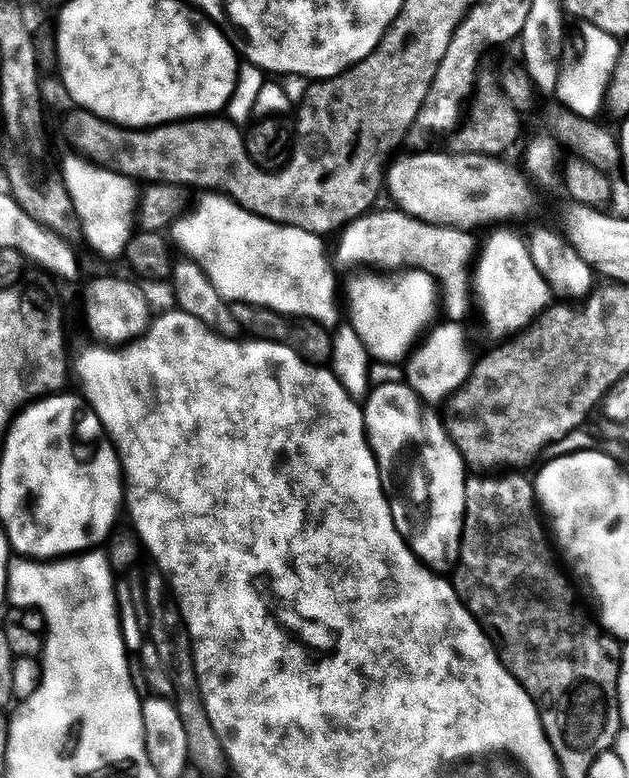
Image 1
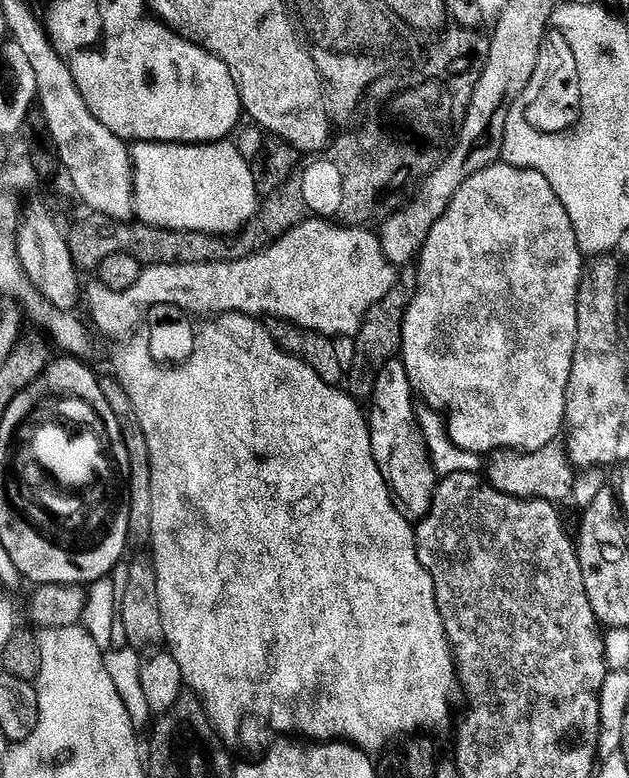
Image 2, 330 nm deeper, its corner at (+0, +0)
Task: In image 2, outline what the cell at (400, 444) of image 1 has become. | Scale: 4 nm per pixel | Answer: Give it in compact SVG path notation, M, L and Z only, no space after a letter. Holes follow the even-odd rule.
M403 359L391 360L375 377L374 406L370 408L369 428L376 463L385 475L393 495L407 515L422 518L435 500L438 475L414 412L416 394Z

